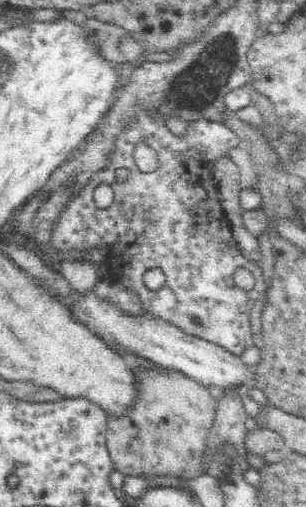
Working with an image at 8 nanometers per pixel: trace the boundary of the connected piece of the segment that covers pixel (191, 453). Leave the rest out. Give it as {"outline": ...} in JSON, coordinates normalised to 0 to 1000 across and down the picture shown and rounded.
{"outline":[[[467,724],[467,730],[441,728],[441,751],[444,751],[444,785],[428,801],[428,807],[402,819],[392,821],[350,821],[350,846],[346,846],[346,880],[353,892],[359,893],[366,911],[382,929],[392,929],[408,939],[480,939],[480,937],[516,937],[516,939],[565,939],[565,941],[611,941],[611,943],[641,943],[663,935],[663,919],[657,919],[657,905],[663,905],[663,893],[670,893],[680,854],[696,838],[699,819],[706,813],[706,803],[712,789],[690,781],[676,761],[660,761],[650,753],[608,744],[588,734],[565,732],[562,728],[546,726],[500,726],[484,730]]]}

